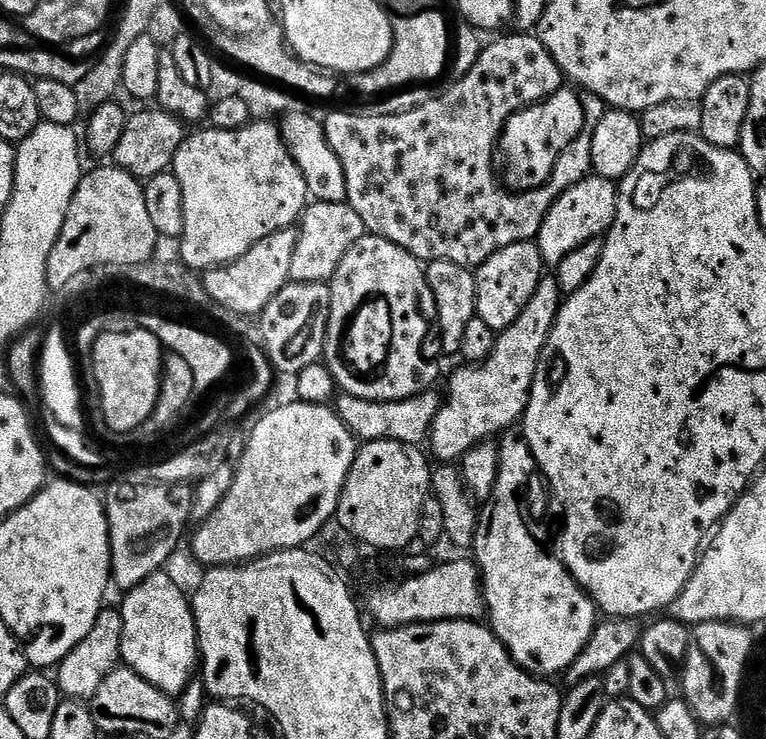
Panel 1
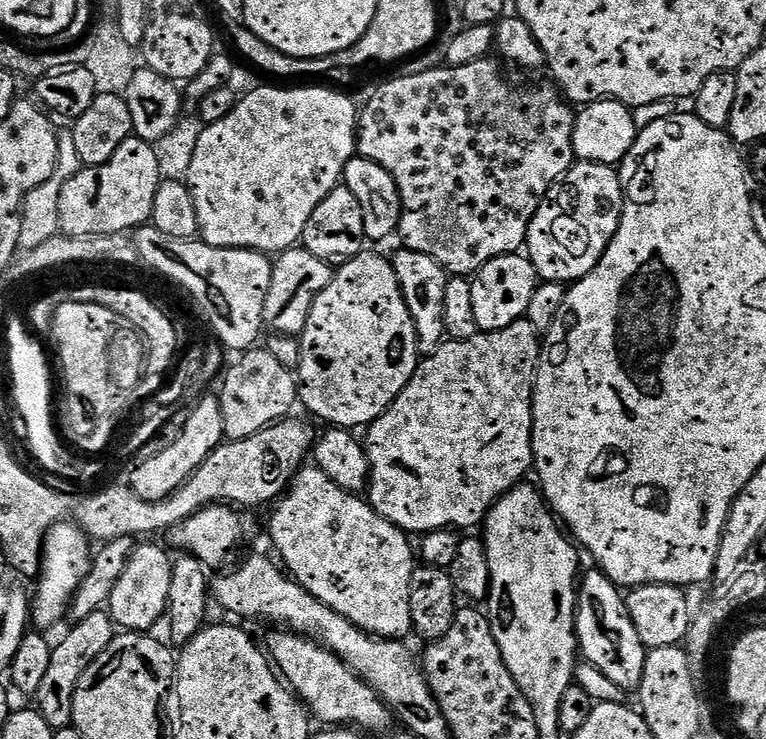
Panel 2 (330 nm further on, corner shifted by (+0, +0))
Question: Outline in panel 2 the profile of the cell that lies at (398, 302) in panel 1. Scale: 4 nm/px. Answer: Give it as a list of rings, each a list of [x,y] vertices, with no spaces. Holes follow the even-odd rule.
[[[365,250],[353,260],[339,265],[326,290],[318,294],[310,309],[310,318],[298,337],[298,343],[299,403],[305,404],[318,419],[325,420],[328,426],[349,430],[371,426],[395,402],[398,394],[402,394],[422,359],[420,343],[416,340],[416,324],[404,301],[392,260]]]

